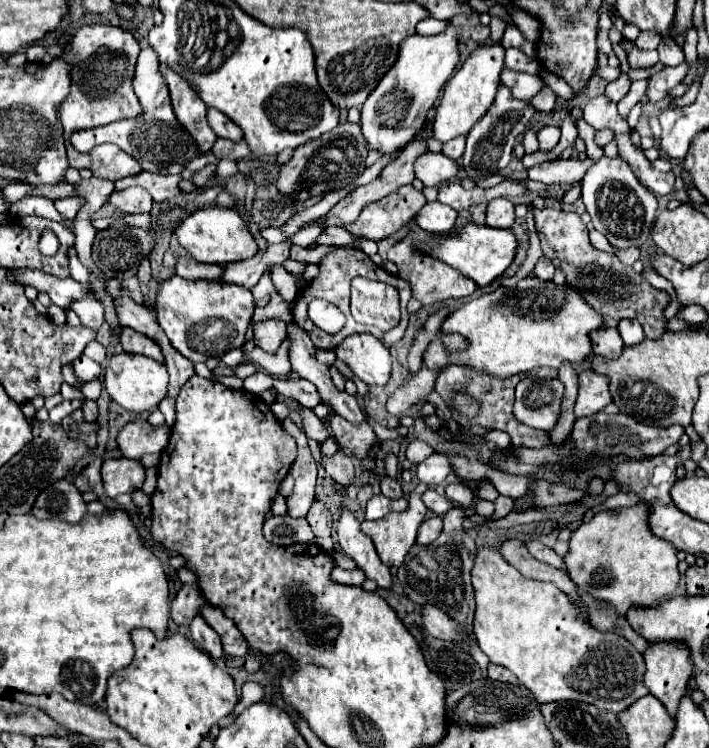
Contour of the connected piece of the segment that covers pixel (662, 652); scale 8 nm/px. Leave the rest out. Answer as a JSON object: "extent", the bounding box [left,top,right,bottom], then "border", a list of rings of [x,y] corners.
{"extent":[645,643,693,717],"border":[[[657,643],[645,651],[645,687],[655,695],[671,717],[677,713],[679,699],[687,693],[687,679],[693,673],[685,645]]]}

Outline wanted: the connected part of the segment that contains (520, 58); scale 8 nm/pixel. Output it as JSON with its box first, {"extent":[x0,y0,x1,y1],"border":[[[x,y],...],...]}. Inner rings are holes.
{"extent":[505,49,539,75],"border":[[[507,49],[505,67],[515,71],[525,71],[525,73],[531,73],[531,75],[535,75],[535,73],[539,75],[539,63],[535,59],[531,59],[531,57],[527,57],[519,49]]]}

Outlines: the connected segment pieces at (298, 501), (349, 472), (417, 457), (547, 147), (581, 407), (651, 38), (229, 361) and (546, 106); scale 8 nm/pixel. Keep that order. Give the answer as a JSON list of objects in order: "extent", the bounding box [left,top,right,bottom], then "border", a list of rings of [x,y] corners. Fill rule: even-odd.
[{"extent":[287,445,317,517],"border":[[[299,445],[299,455],[291,465],[291,475],[295,479],[295,487],[287,497],[287,513],[293,517],[305,517],[315,499],[317,479],[317,463],[309,451],[309,445]]]},{"extent":[323,453,353,485],"border":[[[337,453],[335,457],[331,459],[325,459],[323,461],[323,467],[325,471],[335,479],[339,481],[341,485],[351,485],[353,483],[353,459],[347,459],[343,457],[341,453]]]},{"extent":[405,439,433,461],"border":[[[413,439],[413,441],[407,445],[407,451],[405,451],[405,455],[407,455],[409,461],[423,461],[423,459],[429,457],[431,453],[433,453],[433,447],[427,445],[427,443],[423,443],[423,441],[419,441],[419,439]]]},{"extent":[537,127,559,151],"border":[[[541,127],[537,131],[539,139],[539,151],[551,151],[559,143],[559,127]]]},{"extent":[575,371,611,417],"border":[[[595,371],[579,373],[579,395],[575,403],[575,417],[587,417],[603,411],[611,403],[609,381]]]},{"extent":[635,31,661,49],"border":[[[645,31],[645,33],[641,33],[641,35],[637,37],[635,45],[637,45],[639,49],[657,49],[659,41],[661,41],[661,35],[655,35],[653,31]]]},{"extent":[221,347,245,367],"border":[[[239,347],[239,349],[231,349],[231,351],[227,351],[227,355],[223,355],[221,363],[225,363],[227,367],[237,367],[237,365],[245,363],[245,353],[243,353],[243,349]]]},{"extent":[533,89,555,111],"border":[[[543,89],[535,99],[533,107],[539,111],[551,111],[551,103],[555,103],[555,93],[551,89]]]}]

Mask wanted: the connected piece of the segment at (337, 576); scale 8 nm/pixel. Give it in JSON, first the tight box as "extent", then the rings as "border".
{"extent":[331,567,363,585],"border":[[[335,567],[333,573],[331,573],[331,579],[337,581],[337,583],[343,583],[343,585],[361,585],[363,583],[363,569],[361,567],[355,567],[351,571],[345,571],[345,569],[339,569]]]}

